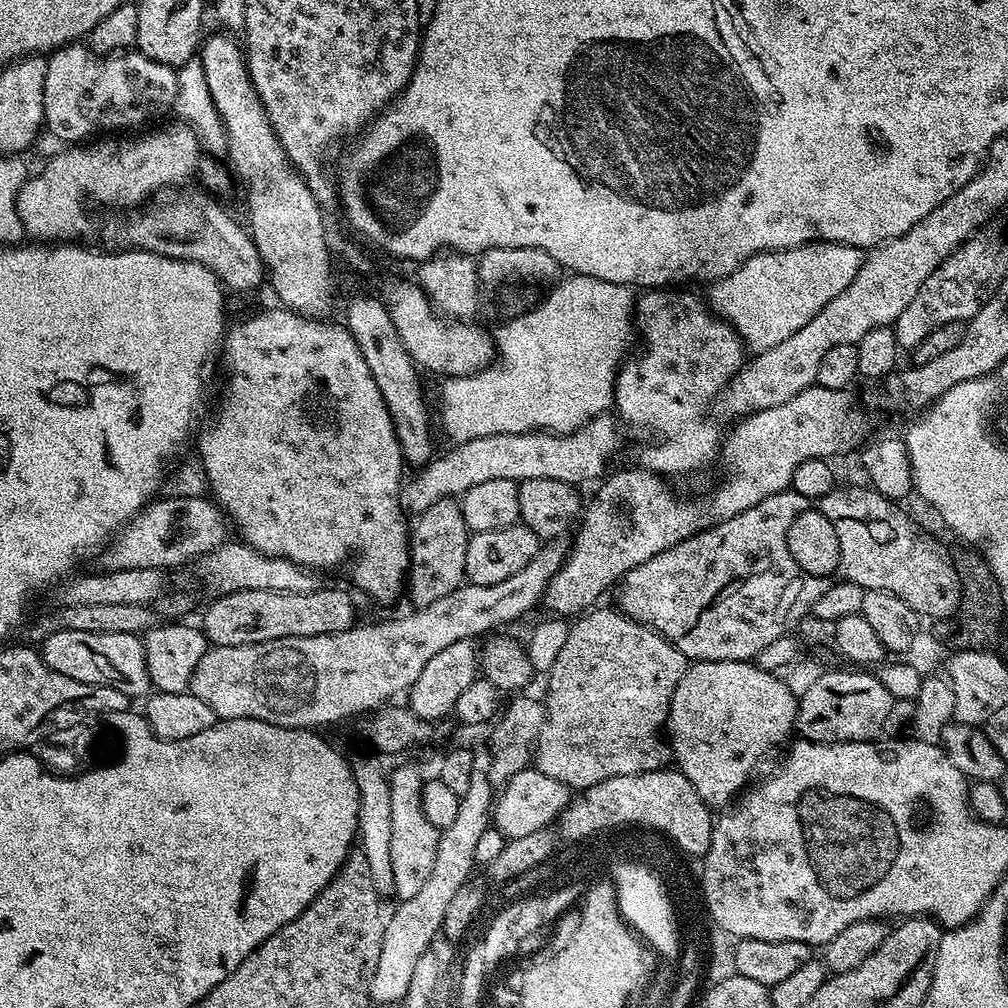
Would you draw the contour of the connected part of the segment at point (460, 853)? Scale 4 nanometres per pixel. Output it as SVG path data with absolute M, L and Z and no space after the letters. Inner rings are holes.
M487 743L472 748L474 770L470 773L470 786L466 794L460 796L458 814L454 822L443 829L438 842L438 850L434 854L434 866L426 882L414 898L406 898L397 903L392 917L387 917L382 934L382 954L378 954L378 970L374 970L374 978L370 982L370 994L373 1005L396 1004L405 999L410 990L410 981L414 969L418 967L418 958L433 947L432 939L441 935L446 910L454 894L462 890L462 886L473 879L472 868L477 867L474 854L481 835L490 827L492 806L494 803L494 785L490 779L490 762L492 750ZM493 791L493 792L492 792Z

